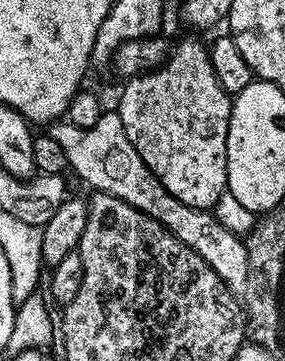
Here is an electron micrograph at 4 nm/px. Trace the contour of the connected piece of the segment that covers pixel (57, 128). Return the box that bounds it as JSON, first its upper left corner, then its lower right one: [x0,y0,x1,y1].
[48,111,248,295]

